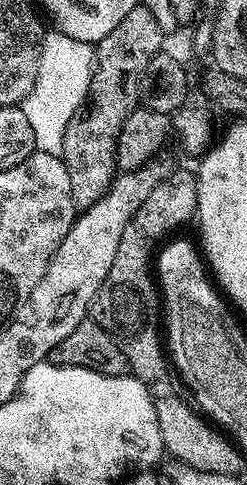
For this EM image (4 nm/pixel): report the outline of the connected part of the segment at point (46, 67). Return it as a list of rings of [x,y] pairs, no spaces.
[[[56,30],[46,31],[42,35],[35,84],[19,105],[23,114],[27,114],[27,122],[31,122],[31,130],[37,143],[36,151],[46,152],[52,156],[61,155],[63,134],[71,118],[77,115],[89,95],[94,59],[94,45],[79,42],[75,38],[67,38],[67,34]]]

